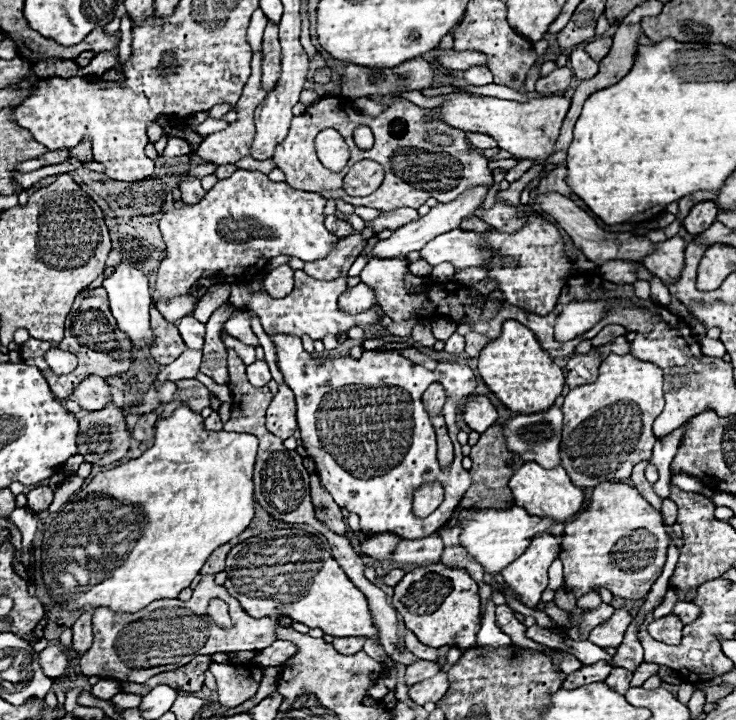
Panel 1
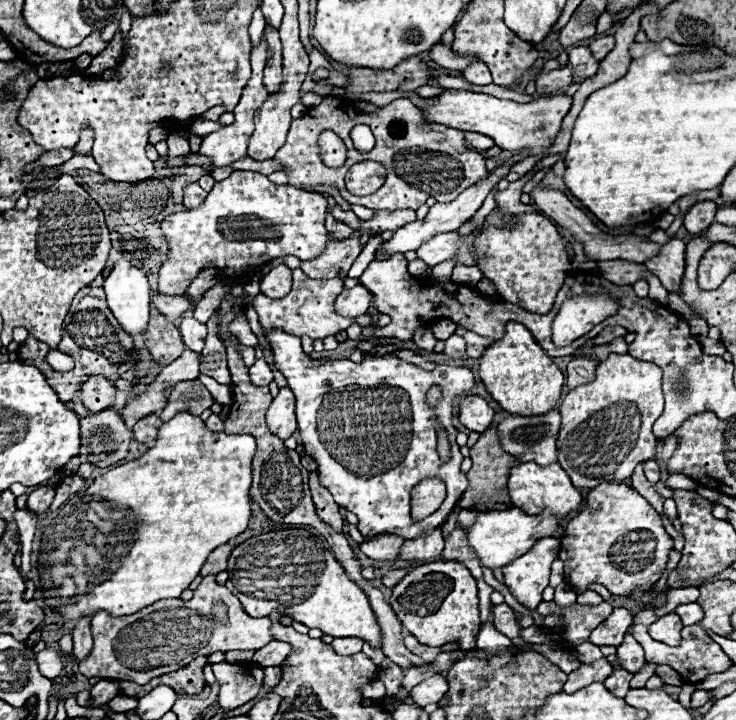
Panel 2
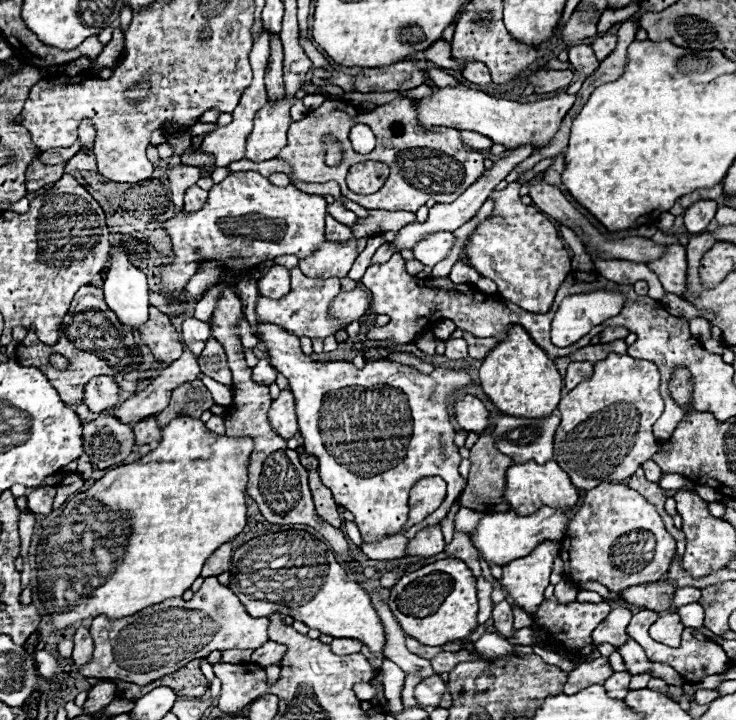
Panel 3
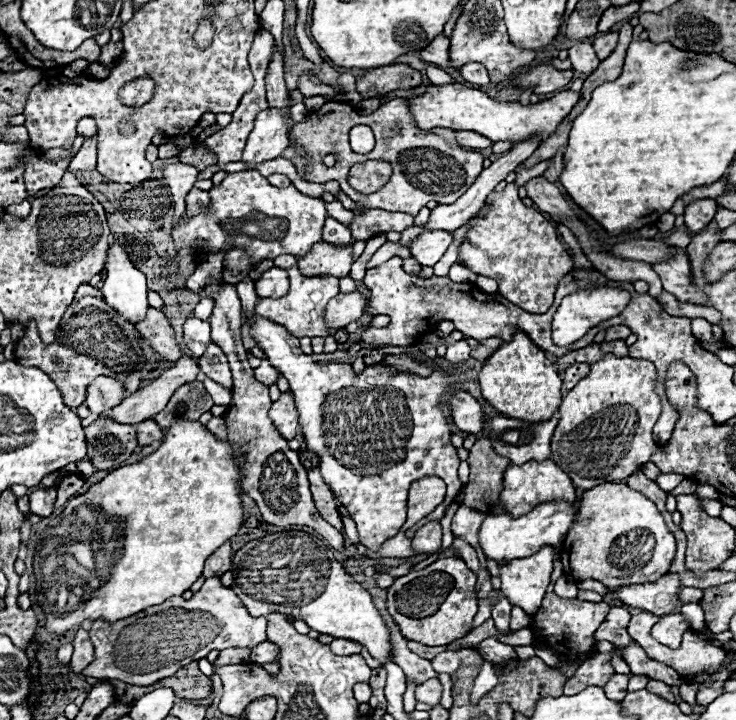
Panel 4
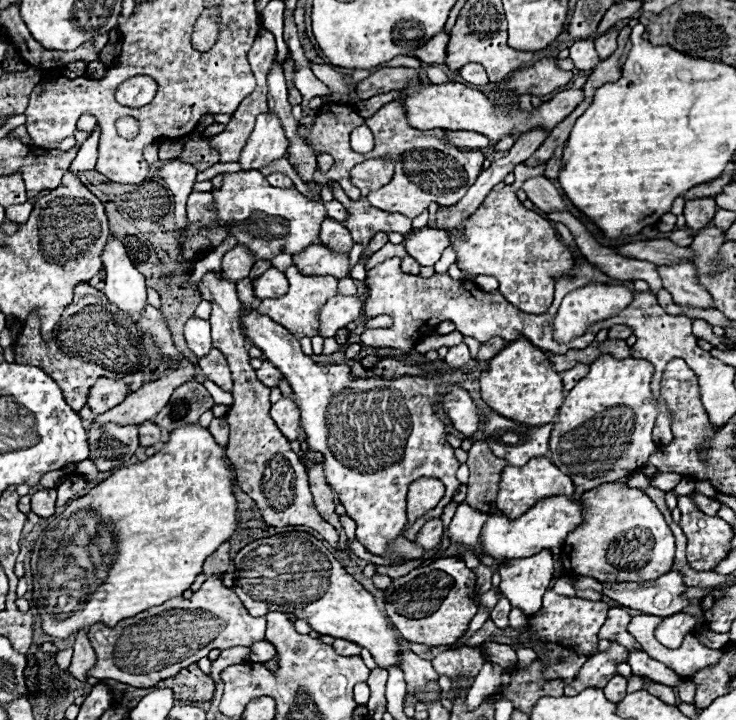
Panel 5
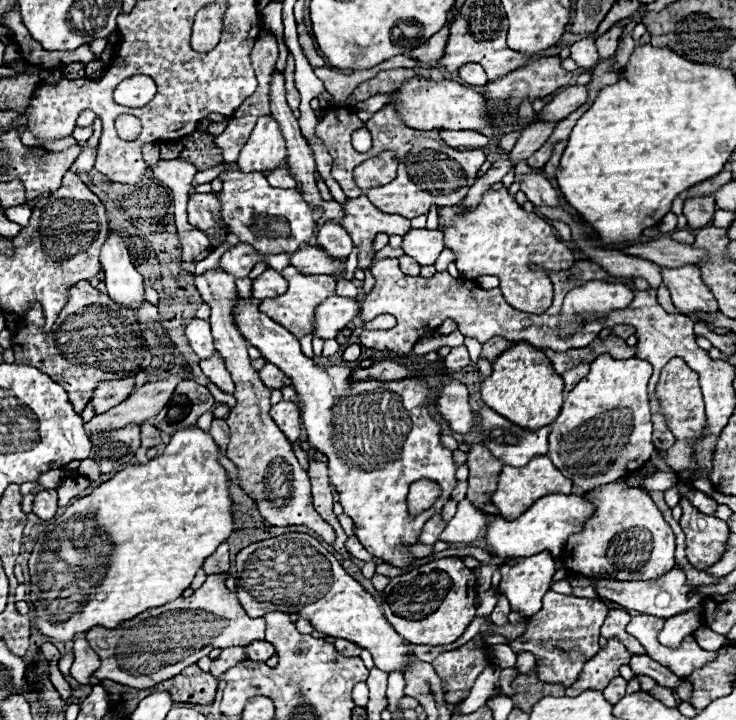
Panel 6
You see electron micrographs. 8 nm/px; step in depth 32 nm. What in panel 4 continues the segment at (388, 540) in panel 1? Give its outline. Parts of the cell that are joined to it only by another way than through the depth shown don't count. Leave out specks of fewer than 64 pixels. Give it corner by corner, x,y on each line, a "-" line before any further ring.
398,534
396,538
390,538
390,542
384,542
380,552
372,552
372,550
366,550
366,552
370,558
412,558
412,556
418,556
418,552
412,548
412,542
404,534

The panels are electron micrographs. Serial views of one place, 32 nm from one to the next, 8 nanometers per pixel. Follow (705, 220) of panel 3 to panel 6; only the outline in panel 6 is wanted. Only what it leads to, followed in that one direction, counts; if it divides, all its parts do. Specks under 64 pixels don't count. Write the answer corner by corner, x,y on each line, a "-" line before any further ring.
696,196
684,200
684,216
688,218
690,228
704,228
710,224
716,212
714,196

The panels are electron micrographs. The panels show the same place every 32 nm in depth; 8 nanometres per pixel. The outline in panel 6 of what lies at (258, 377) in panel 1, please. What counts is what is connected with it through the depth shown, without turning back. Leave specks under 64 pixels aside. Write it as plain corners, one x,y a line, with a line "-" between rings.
266,364
264,370
260,372
260,378
270,390
282,390
284,386
292,386
290,378
280,368
276,368
274,364

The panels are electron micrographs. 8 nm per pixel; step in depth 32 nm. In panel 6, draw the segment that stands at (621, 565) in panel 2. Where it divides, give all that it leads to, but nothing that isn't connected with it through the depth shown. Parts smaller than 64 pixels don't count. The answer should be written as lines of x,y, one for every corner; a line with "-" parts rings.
624,482
604,484
586,494
594,504
594,516
580,534
572,534
560,554
568,570
584,576
604,576
614,580
646,580
674,568
676,536
652,498

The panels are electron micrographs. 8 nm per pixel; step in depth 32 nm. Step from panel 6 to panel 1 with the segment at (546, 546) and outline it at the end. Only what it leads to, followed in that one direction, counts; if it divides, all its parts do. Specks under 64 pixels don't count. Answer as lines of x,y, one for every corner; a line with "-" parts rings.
518,506
508,510
462,510
462,512
468,512
470,518
458,522
458,526
462,528
460,542
492,576
496,576
496,572
514,562
514,558
522,556
526,552
526,546
530,546
530,538
534,538
534,534
552,534
550,528
554,524
552,518
530,516
526,514
524,508

